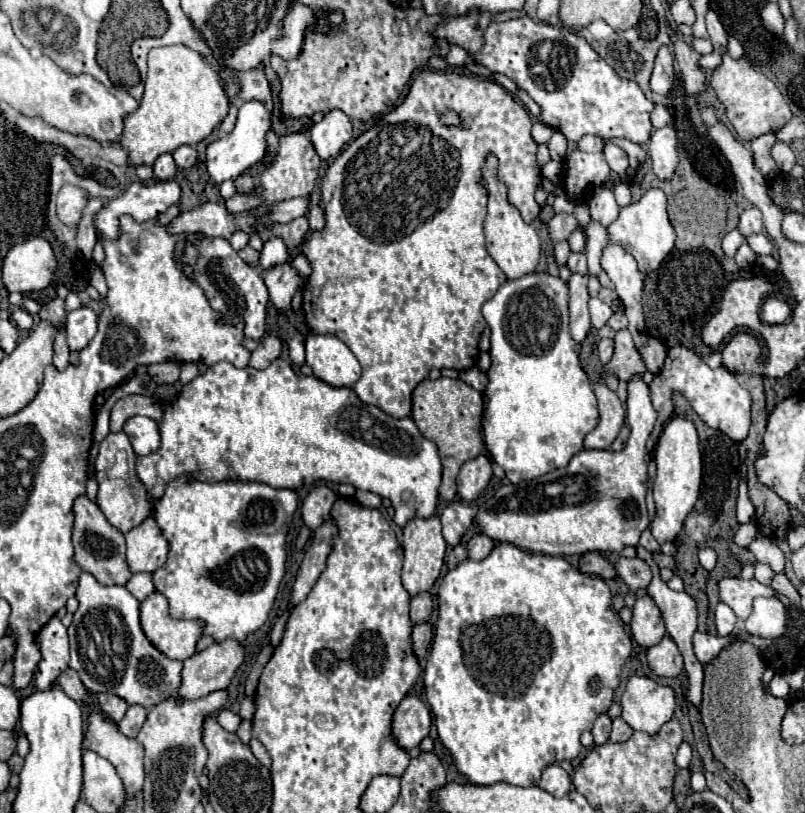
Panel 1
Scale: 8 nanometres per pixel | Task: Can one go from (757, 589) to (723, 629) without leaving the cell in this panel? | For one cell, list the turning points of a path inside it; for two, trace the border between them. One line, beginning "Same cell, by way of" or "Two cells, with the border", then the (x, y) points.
Two cells, with the border (720, 601), (723, 601), (726, 605), (730, 606), (730, 609), (734, 611), (739, 622)

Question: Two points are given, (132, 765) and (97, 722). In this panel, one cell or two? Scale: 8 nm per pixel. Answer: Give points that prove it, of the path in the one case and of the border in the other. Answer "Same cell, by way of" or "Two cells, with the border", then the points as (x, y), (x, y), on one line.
Same cell, by way of (112, 746)

